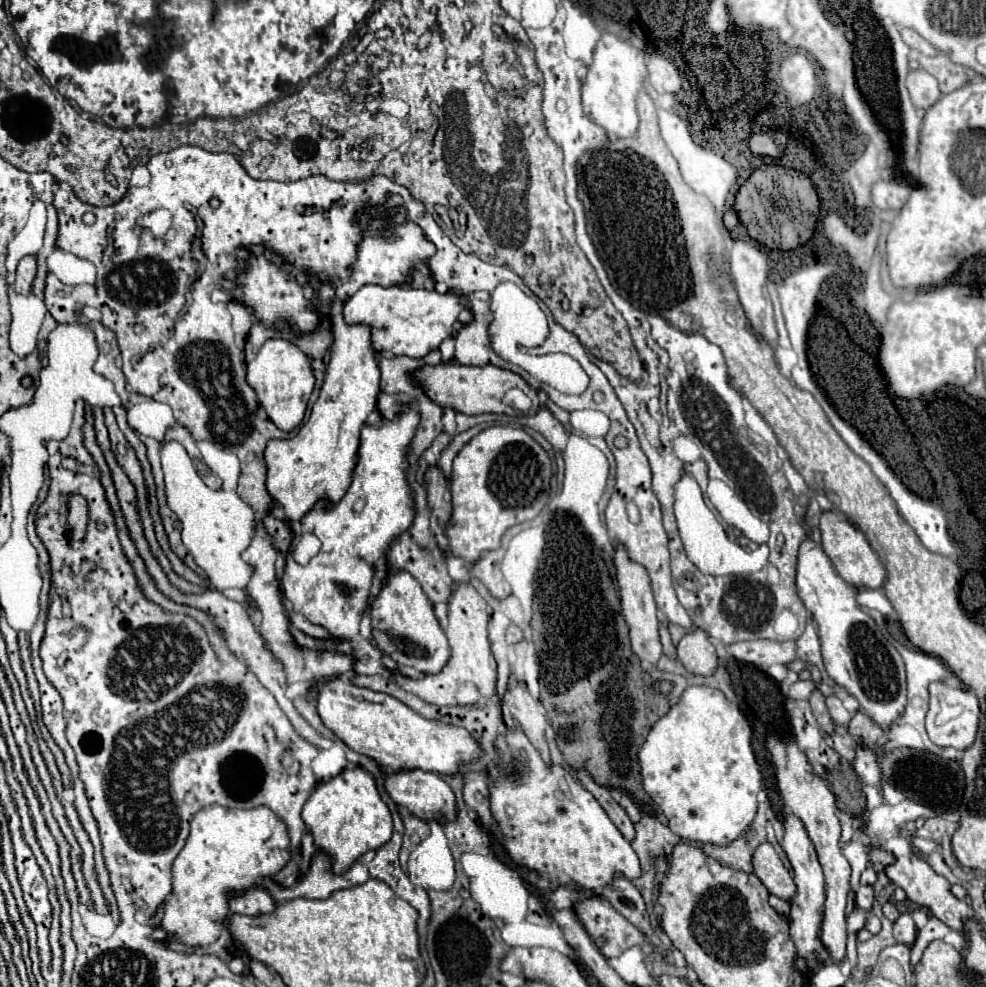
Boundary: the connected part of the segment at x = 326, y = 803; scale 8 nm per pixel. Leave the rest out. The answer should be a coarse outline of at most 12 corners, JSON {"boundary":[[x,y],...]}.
{"boundary":[[362,767],[318,783],[302,819],[346,871],[394,825]]}

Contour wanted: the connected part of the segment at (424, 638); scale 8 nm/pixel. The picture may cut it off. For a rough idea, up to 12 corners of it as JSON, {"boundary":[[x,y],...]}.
{"boundary":[[386,573],[372,603],[376,645],[440,673],[448,639],[420,583]]}

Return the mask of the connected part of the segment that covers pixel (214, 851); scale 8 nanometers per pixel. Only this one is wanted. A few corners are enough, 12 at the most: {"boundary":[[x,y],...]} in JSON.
{"boundary":[[270,807],[200,809],[160,927],[188,947],[292,859]]}

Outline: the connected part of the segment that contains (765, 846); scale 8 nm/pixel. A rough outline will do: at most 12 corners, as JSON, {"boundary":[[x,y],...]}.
{"boundary":[[768,841],[752,855],[754,875],[782,899],[794,895],[792,875]]}

